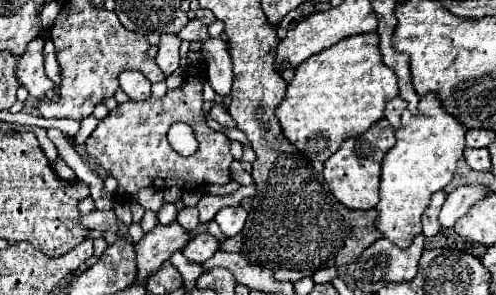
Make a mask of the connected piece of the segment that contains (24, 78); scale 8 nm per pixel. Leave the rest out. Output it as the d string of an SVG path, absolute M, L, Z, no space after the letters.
M37 37L27 45L25 55L21 55L21 59L17 63L19 83L37 101L41 101L45 97L45 93L55 87L55 83L51 79L47 79L47 75L43 71L43 53L41 51L43 51L43 39Z

